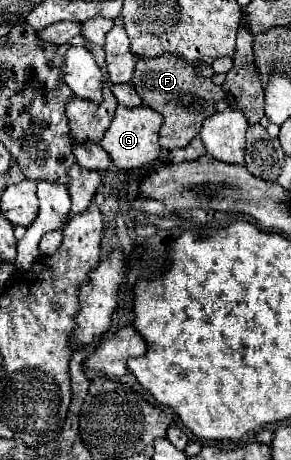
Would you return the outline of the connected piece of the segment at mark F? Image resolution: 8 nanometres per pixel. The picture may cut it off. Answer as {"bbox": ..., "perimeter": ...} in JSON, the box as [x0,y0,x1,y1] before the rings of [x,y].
{"bbox":[131,55,223,149],"perimeter":[[[161,55],[157,59],[139,59],[135,65],[135,75],[131,79],[135,91],[143,103],[163,115],[163,125],[159,131],[159,143],[163,149],[187,147],[189,141],[199,133],[201,121],[215,113],[215,101],[223,99],[221,87],[211,83],[211,79],[199,77],[185,59],[177,55]]]}

